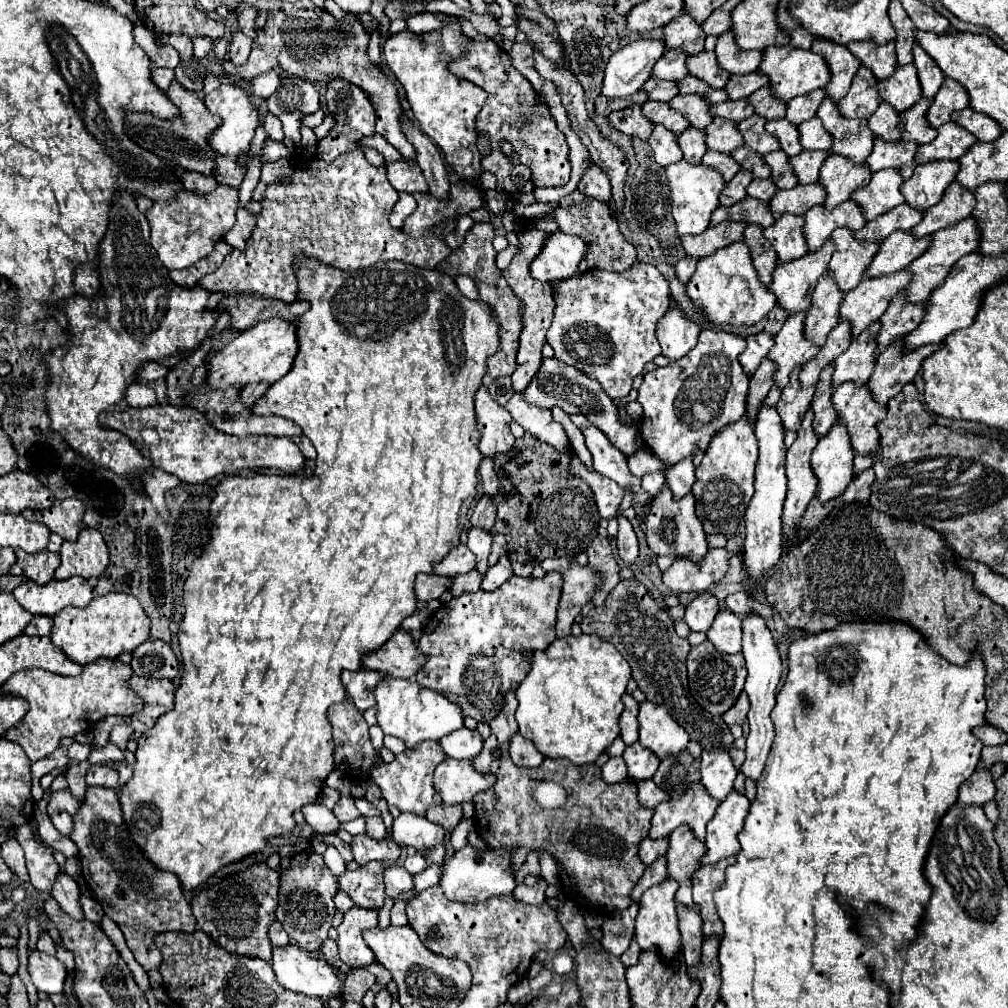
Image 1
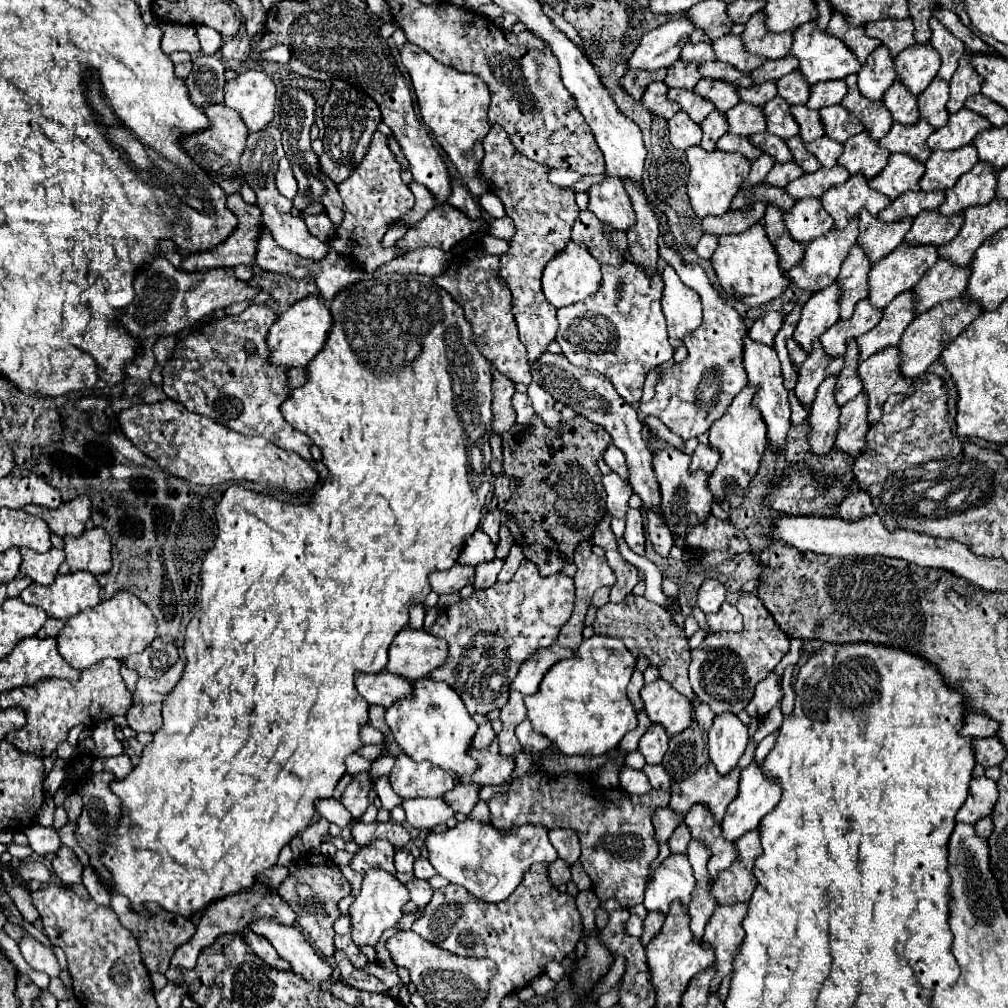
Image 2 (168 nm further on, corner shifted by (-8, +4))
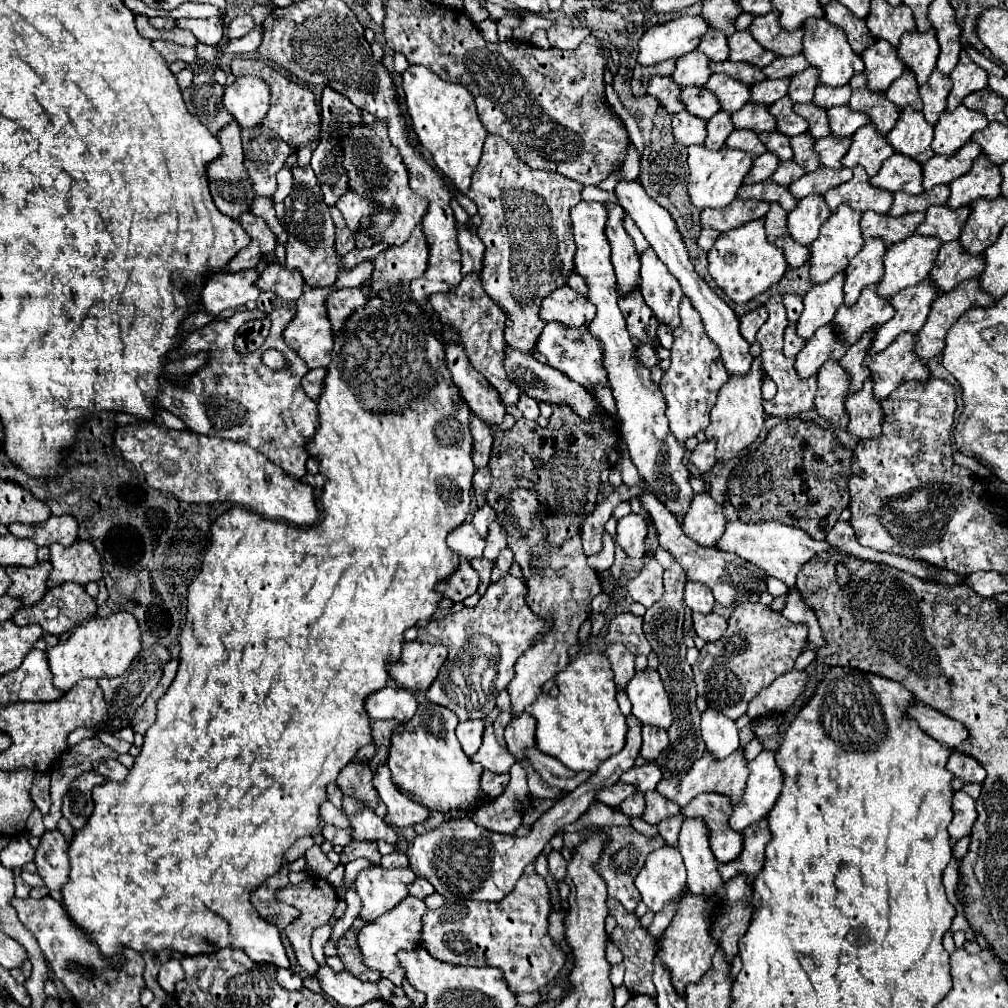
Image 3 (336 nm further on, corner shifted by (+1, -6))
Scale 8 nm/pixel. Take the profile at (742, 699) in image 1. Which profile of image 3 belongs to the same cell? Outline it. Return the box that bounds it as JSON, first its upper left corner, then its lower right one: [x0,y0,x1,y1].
[747,670,807,720]

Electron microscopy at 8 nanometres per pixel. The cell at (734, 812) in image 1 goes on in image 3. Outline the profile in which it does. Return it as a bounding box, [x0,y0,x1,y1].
[729,750,783,832]

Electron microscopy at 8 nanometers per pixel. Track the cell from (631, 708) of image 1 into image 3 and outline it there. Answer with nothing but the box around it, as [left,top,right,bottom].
[605,644,635,690]

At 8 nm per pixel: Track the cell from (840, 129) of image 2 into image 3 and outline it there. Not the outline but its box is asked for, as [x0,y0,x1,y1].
[827,106,869,140]

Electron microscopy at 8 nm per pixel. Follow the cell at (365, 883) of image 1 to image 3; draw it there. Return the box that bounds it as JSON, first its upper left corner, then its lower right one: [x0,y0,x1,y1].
[341,840,381,866]

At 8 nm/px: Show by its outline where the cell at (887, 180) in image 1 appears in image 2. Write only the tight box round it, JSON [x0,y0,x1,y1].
[868,154,924,200]

